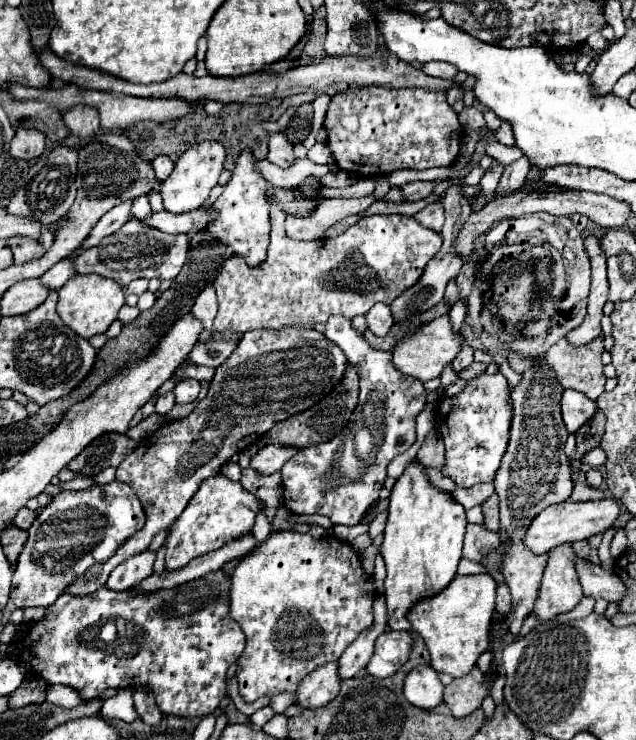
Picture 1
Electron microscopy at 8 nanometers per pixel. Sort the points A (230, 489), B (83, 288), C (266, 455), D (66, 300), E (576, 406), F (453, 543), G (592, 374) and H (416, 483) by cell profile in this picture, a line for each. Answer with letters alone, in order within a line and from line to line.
A
B D
C
E
F H
G

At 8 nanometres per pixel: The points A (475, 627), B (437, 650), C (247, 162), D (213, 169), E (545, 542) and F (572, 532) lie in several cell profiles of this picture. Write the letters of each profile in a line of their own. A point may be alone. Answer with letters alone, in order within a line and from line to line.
A B
C
D
E F

